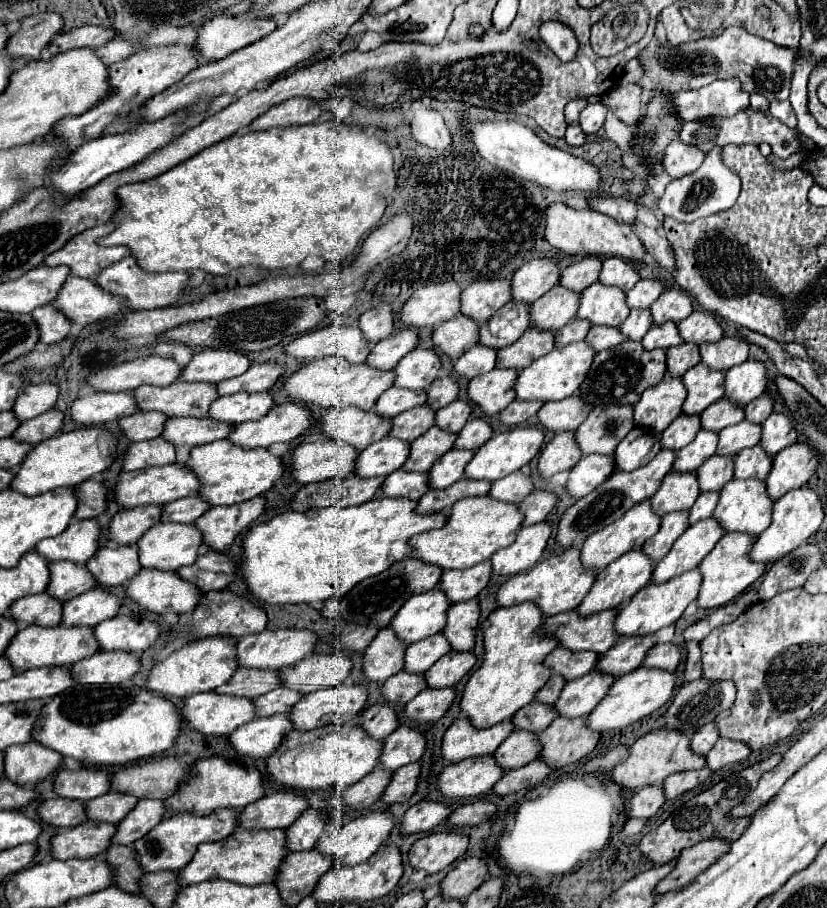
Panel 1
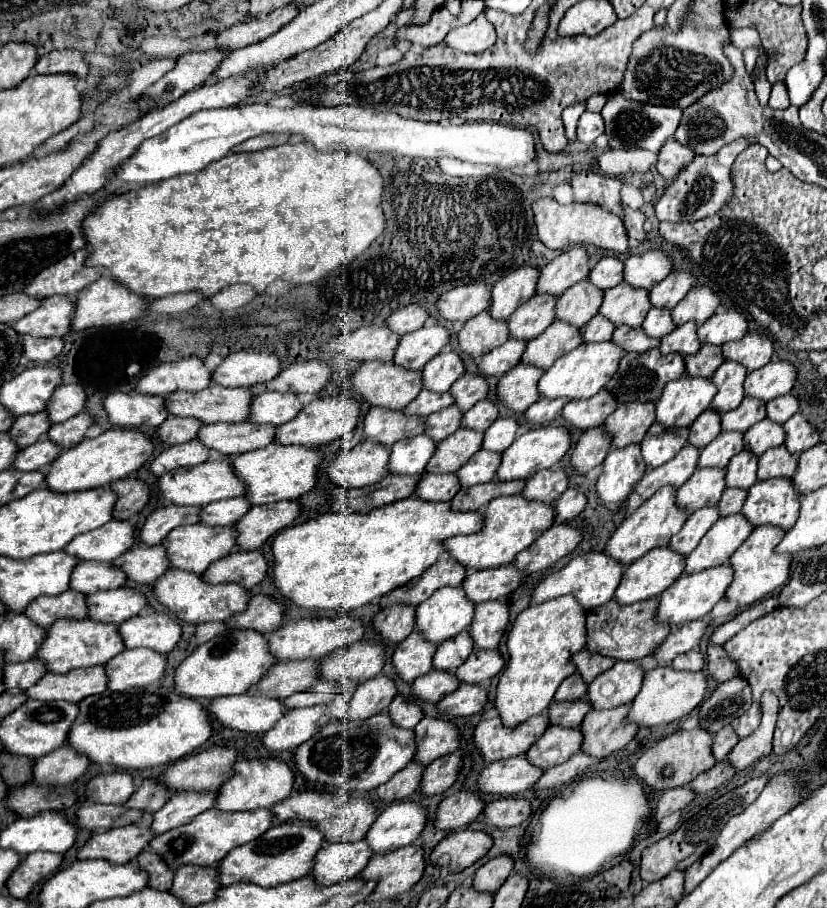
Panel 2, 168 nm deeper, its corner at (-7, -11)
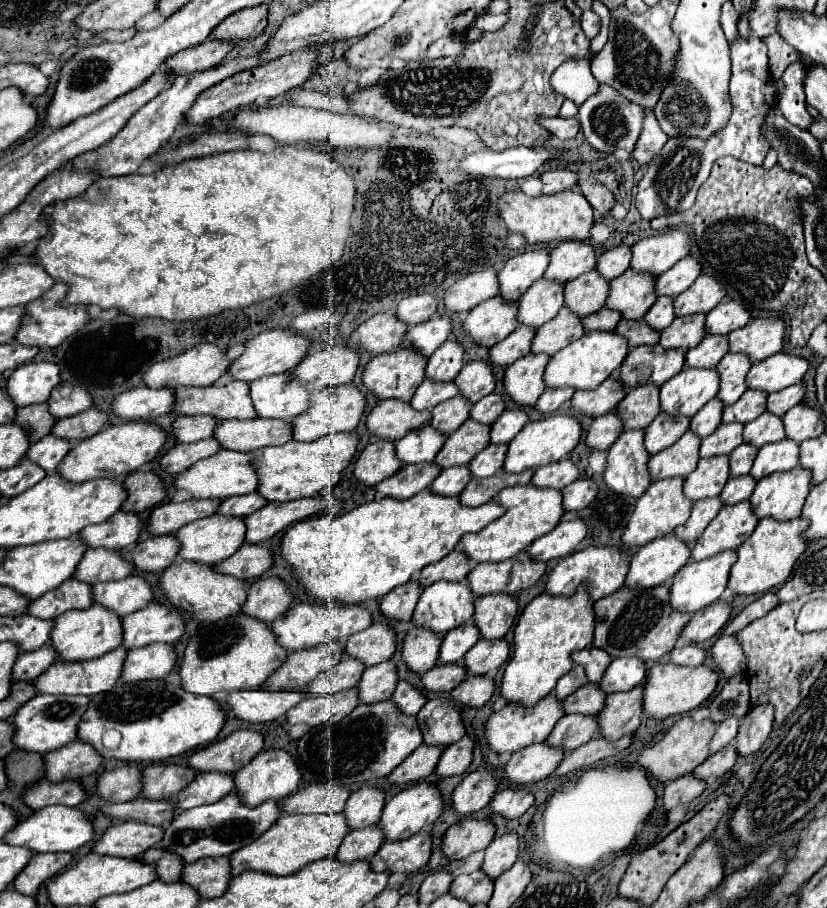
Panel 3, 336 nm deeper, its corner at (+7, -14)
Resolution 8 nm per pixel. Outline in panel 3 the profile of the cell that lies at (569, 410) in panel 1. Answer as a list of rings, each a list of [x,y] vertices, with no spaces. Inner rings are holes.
[[[608,377],[600,387],[592,391],[576,391],[570,401],[570,407],[580,415],[600,417],[604,413],[614,411],[614,407],[622,401],[624,395],[626,389],[622,387],[622,383],[614,377]]]

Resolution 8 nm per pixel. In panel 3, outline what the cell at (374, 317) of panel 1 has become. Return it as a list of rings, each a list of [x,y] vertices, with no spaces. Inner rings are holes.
[[[410,295],[402,299],[396,307],[396,317],[408,327],[428,321],[436,313],[438,301],[432,295]]]

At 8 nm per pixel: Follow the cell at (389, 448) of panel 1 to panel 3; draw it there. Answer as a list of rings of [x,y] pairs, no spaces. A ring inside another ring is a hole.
[[[426,425],[426,427],[420,427],[418,431],[410,431],[402,439],[398,439],[394,443],[394,447],[396,447],[398,461],[402,461],[406,465],[406,463],[432,461],[436,457],[436,453],[440,451],[442,443],[444,443],[444,435]]]

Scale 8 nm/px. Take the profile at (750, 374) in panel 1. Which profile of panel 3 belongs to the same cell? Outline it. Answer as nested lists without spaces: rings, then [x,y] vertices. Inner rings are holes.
[[[776,353],[760,363],[754,363],[746,375],[748,389],[776,393],[788,385],[802,381],[808,361],[788,353]]]

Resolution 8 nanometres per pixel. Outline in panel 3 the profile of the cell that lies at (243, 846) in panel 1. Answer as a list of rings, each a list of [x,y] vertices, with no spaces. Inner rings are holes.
[[[282,813],[276,823],[260,835],[260,839],[244,845],[240,851],[230,855],[230,875],[236,877],[244,871],[260,871],[270,875],[292,875],[300,871],[304,865],[334,857],[344,835],[348,833],[346,821],[342,813],[334,815],[286,815]]]

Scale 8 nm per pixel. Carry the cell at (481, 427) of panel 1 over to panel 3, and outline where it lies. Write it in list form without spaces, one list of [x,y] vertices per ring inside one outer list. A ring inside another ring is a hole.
[[[520,409],[504,411],[492,425],[490,425],[490,443],[510,443],[514,435],[528,423],[528,415]]]

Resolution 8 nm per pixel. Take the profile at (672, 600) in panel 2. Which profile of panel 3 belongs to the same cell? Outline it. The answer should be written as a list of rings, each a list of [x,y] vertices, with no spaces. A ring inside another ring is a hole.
[[[724,551],[718,553],[716,557],[704,559],[704,561],[690,561],[686,563],[674,577],[672,587],[670,587],[670,607],[674,611],[680,613],[696,613],[704,607],[708,607],[710,603],[714,603],[716,599],[720,599],[720,595],[726,589],[728,583],[728,573],[730,567],[736,563],[736,551]]]

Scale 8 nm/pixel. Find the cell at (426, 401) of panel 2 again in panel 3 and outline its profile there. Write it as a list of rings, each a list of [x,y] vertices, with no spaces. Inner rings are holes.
[[[424,381],[424,383],[416,389],[410,405],[412,405],[416,411],[432,411],[438,403],[442,403],[442,401],[446,401],[446,399],[450,399],[450,397],[456,397],[456,395],[458,395],[458,389],[456,389],[456,385],[454,385],[452,381],[450,381],[450,383]]]

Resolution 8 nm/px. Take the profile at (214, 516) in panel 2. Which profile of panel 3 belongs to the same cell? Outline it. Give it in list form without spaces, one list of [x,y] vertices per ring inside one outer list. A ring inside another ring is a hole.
[[[248,493],[248,495],[238,495],[232,499],[222,499],[216,513],[226,517],[246,517],[264,505],[266,505],[264,497],[260,497],[258,493]]]

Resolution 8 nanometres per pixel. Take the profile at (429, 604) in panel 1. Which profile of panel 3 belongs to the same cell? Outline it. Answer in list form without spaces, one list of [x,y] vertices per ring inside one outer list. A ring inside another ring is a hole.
[[[436,581],[420,595],[412,623],[426,627],[440,637],[472,619],[474,595],[466,581]]]

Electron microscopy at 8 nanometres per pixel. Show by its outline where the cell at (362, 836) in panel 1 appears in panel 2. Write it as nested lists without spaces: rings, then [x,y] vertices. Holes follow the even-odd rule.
[[[392,802],[366,834],[374,852],[390,852],[414,842],[428,822],[426,808],[416,802]]]

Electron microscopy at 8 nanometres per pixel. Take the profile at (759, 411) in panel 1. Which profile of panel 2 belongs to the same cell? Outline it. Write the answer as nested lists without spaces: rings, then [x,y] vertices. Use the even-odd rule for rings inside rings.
[[[794,394],[778,396],[778,398],[774,398],[774,400],[770,400],[766,404],[768,418],[778,422],[778,424],[784,424],[790,416],[794,416],[798,412],[798,406],[800,406],[800,398],[798,396],[794,396]]]

